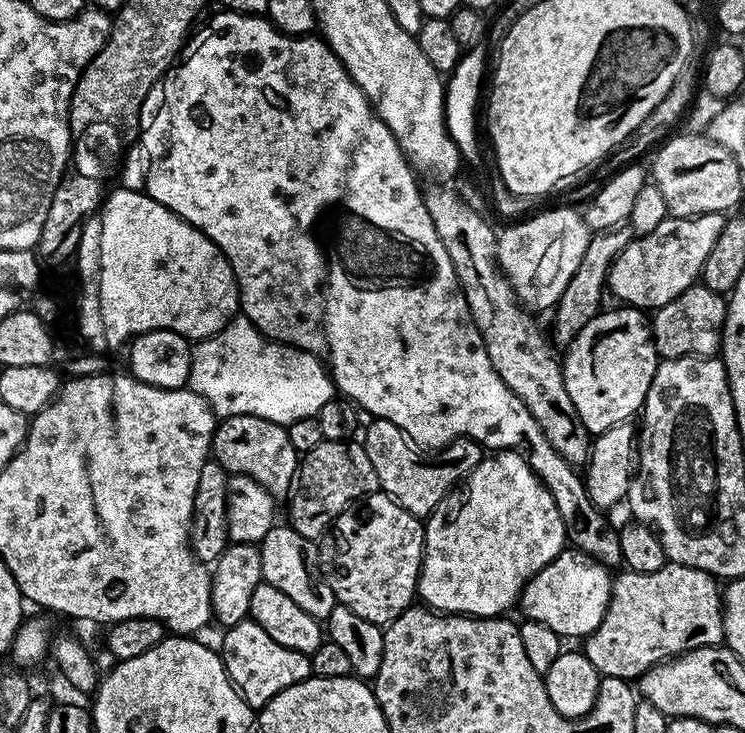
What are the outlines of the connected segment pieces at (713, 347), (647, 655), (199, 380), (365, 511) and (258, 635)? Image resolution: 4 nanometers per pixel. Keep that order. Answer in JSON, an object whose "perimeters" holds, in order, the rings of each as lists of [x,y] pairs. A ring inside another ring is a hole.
{"perimeters":[[[[703,286],[688,288],[678,298],[666,302],[666,306],[655,309],[651,317],[652,340],[656,344],[657,357],[673,360],[679,356],[716,356],[722,348],[726,317],[728,306],[721,293]]],[[[666,562],[653,572],[621,571],[612,581],[612,597],[606,614],[594,631],[583,641],[582,651],[600,671],[601,677],[635,681],[646,670],[663,660],[671,660],[696,648],[710,648],[724,639],[724,602],[717,577],[685,564]]],[[[243,318],[232,319],[221,332],[195,345],[187,387],[206,398],[217,417],[257,416],[285,426],[302,418],[315,417],[322,410],[322,406],[333,400],[338,392],[319,355],[279,343],[259,332],[249,320]]],[[[382,491],[348,507],[318,544],[320,569],[337,601],[366,622],[381,626],[413,607],[424,561],[424,529],[421,517],[410,514]]],[[[252,619],[238,622],[223,633],[224,641],[218,644],[220,657],[224,660],[224,669],[228,671],[233,686],[248,705],[259,710],[270,702],[282,690],[307,680],[312,675],[312,662],[298,650],[286,650],[286,646],[278,646],[262,626]]]]}

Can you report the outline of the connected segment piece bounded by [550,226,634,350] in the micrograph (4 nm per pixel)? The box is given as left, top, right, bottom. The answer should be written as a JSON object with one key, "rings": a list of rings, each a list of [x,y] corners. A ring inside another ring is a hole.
{"rings":[[[628,226],[613,228],[611,231],[601,231],[591,237],[581,265],[574,272],[572,280],[554,307],[556,317],[552,320],[550,336],[557,349],[567,349],[582,330],[582,326],[586,326],[586,322],[590,322],[601,311],[600,299],[606,296],[608,271],[612,269],[612,263],[616,261],[618,254],[622,254],[624,247],[633,239],[634,233]]]}

